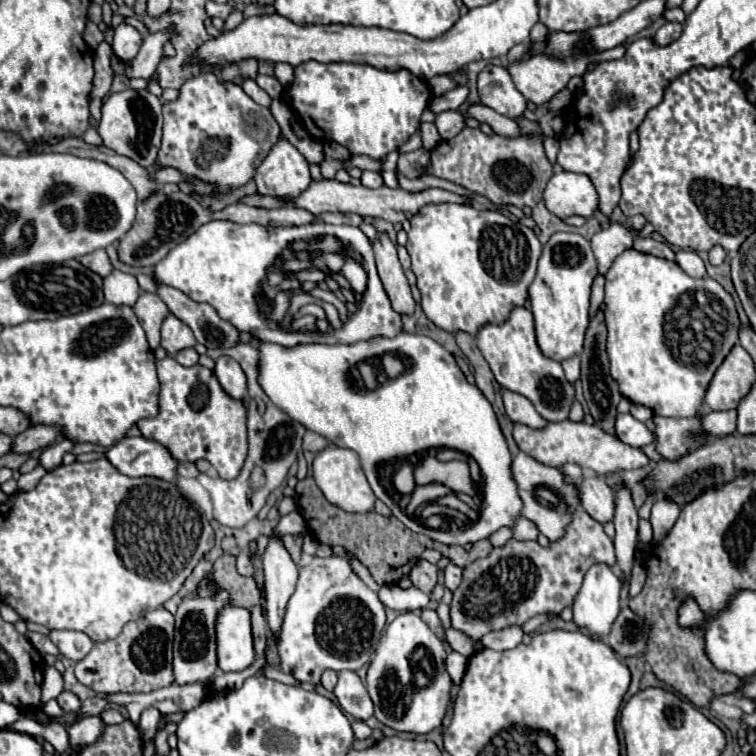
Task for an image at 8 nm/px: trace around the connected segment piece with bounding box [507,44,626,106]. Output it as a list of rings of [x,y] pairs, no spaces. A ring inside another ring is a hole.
[[[525,44],[513,46],[513,48],[509,50],[507,70],[509,70],[509,74],[511,74],[511,78],[513,78],[515,86],[517,86],[517,90],[519,90],[529,102],[533,102],[533,104],[537,104],[537,106],[543,106],[543,104],[549,104],[549,102],[555,98],[555,94],[561,92],[561,90],[567,86],[567,82],[569,82],[569,78],[571,78],[573,74],[585,74],[587,66],[595,62],[601,63],[622,58],[626,52],[626,47],[624,44],[621,44],[601,53],[567,61],[551,60],[551,58],[547,58],[547,56],[541,56],[541,54],[533,54],[533,56],[529,56],[529,58],[525,58],[525,52],[527,52],[527,46],[525,46]]]

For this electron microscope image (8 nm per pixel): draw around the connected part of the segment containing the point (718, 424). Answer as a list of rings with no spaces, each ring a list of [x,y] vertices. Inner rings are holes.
[[[707,412],[707,418],[703,418],[703,436],[713,438],[725,438],[727,434],[735,434],[735,422],[737,412]]]

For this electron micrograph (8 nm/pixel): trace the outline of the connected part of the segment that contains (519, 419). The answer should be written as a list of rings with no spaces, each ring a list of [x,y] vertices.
[[[503,390],[503,402],[505,402],[507,416],[513,422],[525,424],[525,426],[531,426],[531,428],[537,428],[537,430],[543,430],[547,426],[545,420],[535,412],[535,408],[531,406],[531,402],[527,398],[523,398],[521,394]]]

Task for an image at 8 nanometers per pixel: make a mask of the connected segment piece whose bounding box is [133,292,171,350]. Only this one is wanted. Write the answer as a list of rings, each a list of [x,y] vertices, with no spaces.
[[[143,292],[137,300],[137,304],[133,306],[145,334],[149,340],[149,346],[155,350],[159,346],[159,332],[161,332],[161,324],[165,322],[165,318],[171,314],[167,304],[157,296],[157,294],[147,294]]]

